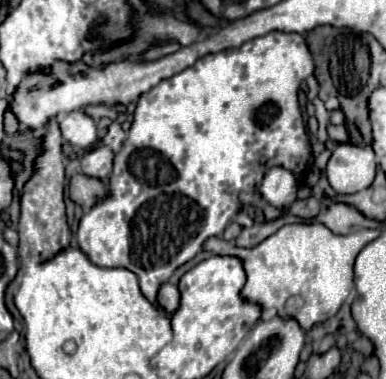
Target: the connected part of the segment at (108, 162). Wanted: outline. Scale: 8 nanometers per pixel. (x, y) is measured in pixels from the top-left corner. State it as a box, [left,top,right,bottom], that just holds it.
[81,146,113,180]

